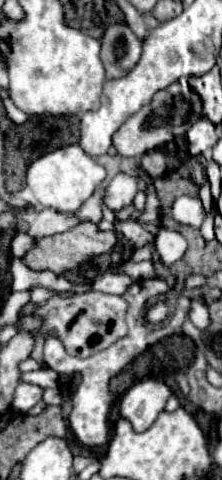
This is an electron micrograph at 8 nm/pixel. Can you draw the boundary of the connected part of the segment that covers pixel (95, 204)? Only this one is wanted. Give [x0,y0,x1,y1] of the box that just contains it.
[76,190,102,222]

